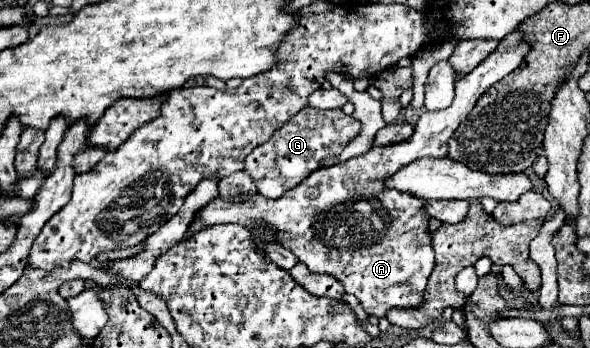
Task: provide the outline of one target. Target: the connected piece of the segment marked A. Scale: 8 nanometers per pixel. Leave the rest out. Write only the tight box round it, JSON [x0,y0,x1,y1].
[183,36,529,318]

